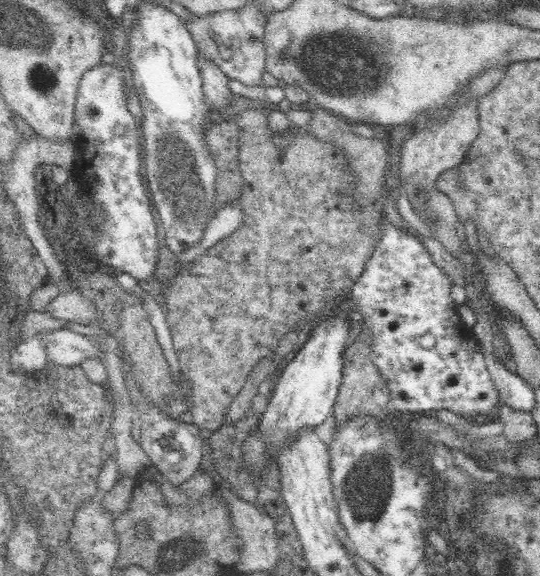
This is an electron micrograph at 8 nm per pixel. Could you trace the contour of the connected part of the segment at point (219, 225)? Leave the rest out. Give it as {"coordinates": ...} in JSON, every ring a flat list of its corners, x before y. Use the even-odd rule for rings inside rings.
{"coordinates":[[236,200,217,207,211,223,205,229,205,235,201,237,201,241,182,254,176,254,177,257,181,257,181,262,187,264,196,260,212,245,222,241,231,233,235,233,243,225,243,211,241,211,240,206,241,201]]}

